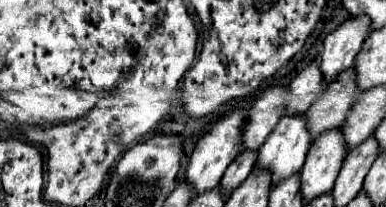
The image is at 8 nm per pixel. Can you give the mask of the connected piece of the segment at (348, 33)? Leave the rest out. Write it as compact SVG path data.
M357 17L345 21L333 33L325 37L323 53L319 55L319 69L323 73L323 83L329 85L337 79L337 75L351 67L363 37L369 33L369 19Z

